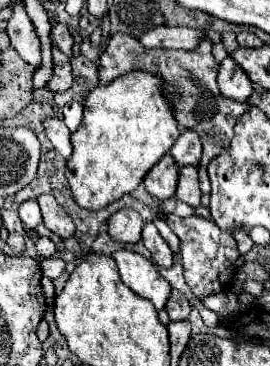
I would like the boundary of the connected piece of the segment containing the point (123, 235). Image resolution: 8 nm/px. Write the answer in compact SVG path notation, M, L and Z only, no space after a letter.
M120 209L108 219L108 235L122 245L132 245L140 241L144 221L134 209Z

